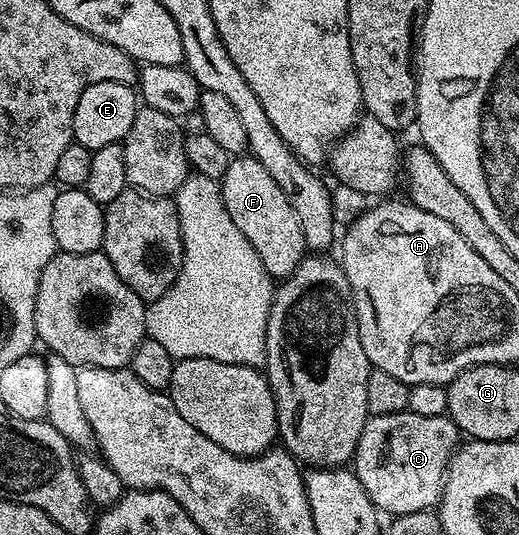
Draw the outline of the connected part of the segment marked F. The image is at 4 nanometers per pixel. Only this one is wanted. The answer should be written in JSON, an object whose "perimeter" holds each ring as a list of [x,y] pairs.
{"perimeter":[[[235,156],[230,159],[221,179],[221,189],[223,203],[233,224],[237,224],[237,228],[241,228],[245,235],[245,240],[253,244],[257,256],[261,256],[261,264],[265,264],[272,279],[287,278],[302,264],[308,249],[301,224],[297,224],[293,204],[289,204],[285,192],[281,192],[281,187],[277,185],[277,180],[273,180],[273,176],[265,172],[256,158]]]}

